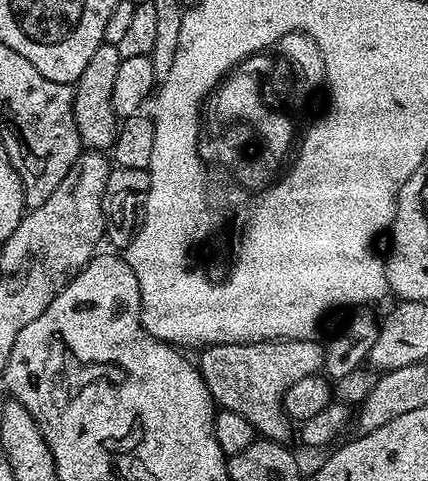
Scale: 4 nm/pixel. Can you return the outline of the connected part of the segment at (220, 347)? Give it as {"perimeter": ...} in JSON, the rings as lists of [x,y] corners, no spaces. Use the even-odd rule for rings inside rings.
{"perimeter":[[[277,339],[265,343],[218,343],[212,347],[204,347],[198,352],[199,359],[197,358],[197,366],[201,377],[205,381],[205,385],[209,389],[212,399],[222,410],[232,411],[233,413],[241,413],[241,417],[245,417],[245,421],[249,421],[249,425],[253,425],[256,432],[264,439],[272,439],[275,443],[287,443],[290,440],[290,435],[293,435],[293,421],[285,413],[283,408],[283,398],[289,389],[289,385],[294,385],[296,381],[301,381],[301,377],[306,375],[314,375],[324,370],[323,363],[325,364],[325,347],[324,344],[315,339]]]}

